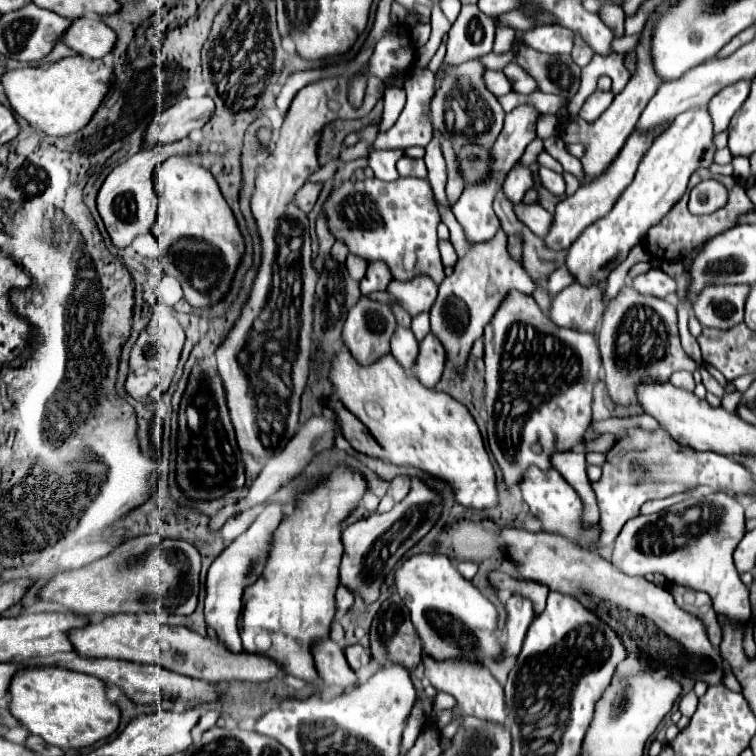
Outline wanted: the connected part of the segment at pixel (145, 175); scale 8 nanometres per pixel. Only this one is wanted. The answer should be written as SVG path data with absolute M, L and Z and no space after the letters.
M180 139L168 145L156 145L152 149L142 149L130 159L126 159L124 163L120 163L118 167L114 167L112 173L106 177L106 181L98 191L96 207L112 243L118 249L128 247L136 235L148 233L152 229L152 223L156 221L156 209L158 209L158 197L154 191L154 171L168 157L184 155L184 153L192 153L188 139Z

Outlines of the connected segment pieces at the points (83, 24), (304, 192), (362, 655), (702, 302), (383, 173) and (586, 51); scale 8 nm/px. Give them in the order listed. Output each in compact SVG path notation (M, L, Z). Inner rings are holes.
M100 17L74 19L62 35L62 43L86 57L104 57L116 43L116 33Z
M306 183L304 187L300 187L300 191L296 193L296 199L294 199L296 207L300 207L300 211L308 213L314 207L320 189L322 189L322 185L314 185L314 183Z
M350 645L350 647L346 647L344 649L344 653L346 653L346 659L348 659L348 665L354 669L354 671L358 671L360 667L364 667L364 665L368 665L370 663L370 655L368 655L368 649L364 649L362 645Z
M748 285L706 287L694 303L694 315L702 327L732 329L744 321L744 301L748 291Z
M392 149L392 151L374 151L368 157L368 165L374 171L376 179L382 181L394 181L398 177L396 173L396 163L402 157L402 149Z
M576 35L576 45L574 45L574 51L572 51L572 59L574 59L574 63L578 65L578 67L586 67L588 63L590 63L590 59L592 59L592 49Z

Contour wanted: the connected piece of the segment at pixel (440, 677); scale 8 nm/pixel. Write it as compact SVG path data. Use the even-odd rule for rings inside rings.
M424 657L424 675L426 679L438 689L448 695L452 695L464 715L478 717L484 721L492 723L506 723L506 703L504 703L504 687L496 681L496 677L480 663L470 663L470 661L436 661L430 657Z

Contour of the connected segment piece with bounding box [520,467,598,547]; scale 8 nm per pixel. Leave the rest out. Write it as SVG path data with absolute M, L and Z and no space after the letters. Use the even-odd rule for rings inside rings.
M528 467L524 481L520 481L520 491L524 501L528 503L530 511L542 521L544 529L550 533L560 533L572 541L576 541L578 545L588 545L592 543L598 535L598 527L592 527L588 531L580 529L580 515L582 515L582 503L580 497L576 495L576 491L572 491L572 487L568 487L568 483L564 483L562 475L552 469L552 471L540 471L538 467Z

